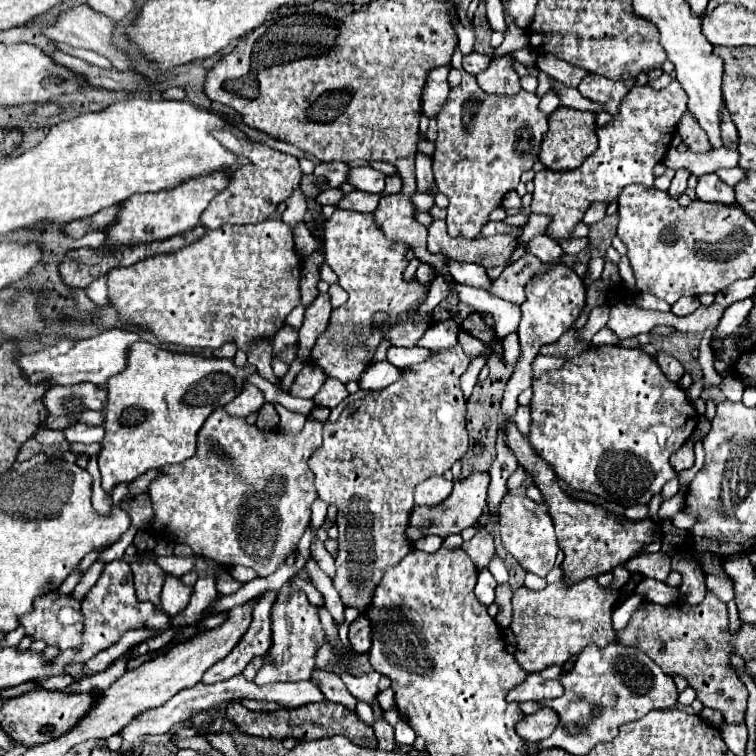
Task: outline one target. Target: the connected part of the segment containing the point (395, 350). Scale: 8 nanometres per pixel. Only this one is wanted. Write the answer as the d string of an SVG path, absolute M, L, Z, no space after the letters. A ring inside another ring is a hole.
M390 346L386 360L390 364L394 364L396 368L406 368L406 366L418 364L418 360L426 360L428 356L430 356L430 350L426 350L426 348L418 348L418 346L412 346L412 348Z

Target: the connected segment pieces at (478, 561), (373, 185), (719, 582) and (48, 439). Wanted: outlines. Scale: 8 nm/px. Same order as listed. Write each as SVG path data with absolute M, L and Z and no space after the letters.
M480 526L478 532L474 534L472 540L464 542L462 548L468 552L468 556L472 558L472 562L476 564L478 570L486 568L488 562L492 560L494 556L494 538L492 534L486 530L486 526Z
M370 166L352 168L348 172L348 180L356 190L368 192L368 194L382 194L384 192L384 174L378 170L372 170Z
M706 572L706 590L712 592L720 602L728 604L732 598L734 598L734 588L732 588L732 580L722 574L722 576L716 576L716 574L710 574Z
M38 430L34 434L34 440L40 444L60 444L64 442L64 434L60 430Z

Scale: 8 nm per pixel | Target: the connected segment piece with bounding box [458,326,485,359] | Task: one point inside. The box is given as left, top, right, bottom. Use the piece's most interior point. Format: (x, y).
(473, 346)

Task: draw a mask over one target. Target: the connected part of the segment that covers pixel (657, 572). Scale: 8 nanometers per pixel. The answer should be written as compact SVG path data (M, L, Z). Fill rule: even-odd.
M656 552L656 554L634 554L624 568L632 574L642 574L646 578L656 578L660 582L664 582L671 572L671 557L664 552Z

